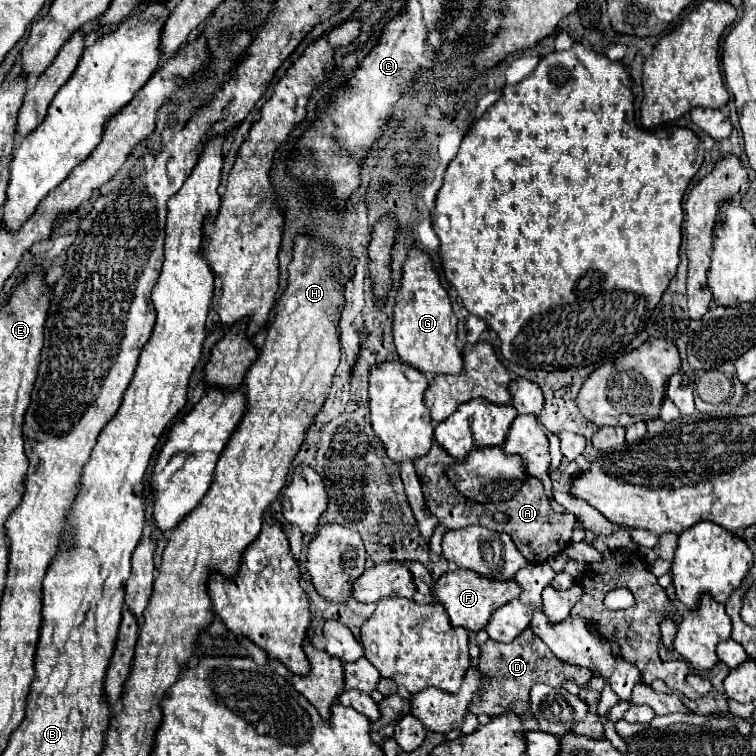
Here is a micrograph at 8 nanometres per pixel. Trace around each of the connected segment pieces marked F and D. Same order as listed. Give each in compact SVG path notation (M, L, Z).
M453 570L443 574L435 584L433 584L433 600L445 606L451 626L461 626L471 632L479 632L485 628L489 622L489 616L499 608L519 597L521 588L515 584L515 580L507 582L497 582L497 580L487 580L483 576L477 576L475 572L467 570Z
M527 628L521 636L517 636L509 644L501 644L495 640L487 640L481 644L481 662L479 662L481 672L485 672L485 680L489 680L489 688L485 688L485 696L473 696L469 702L469 712L473 714L487 714L489 718L501 716L503 712L513 712L521 716L523 720L531 720L531 710L529 710L529 690L537 682L545 682L549 686L561 686L563 680L577 680L581 686L591 678L591 672L581 666L567 666L559 662L549 648Z

